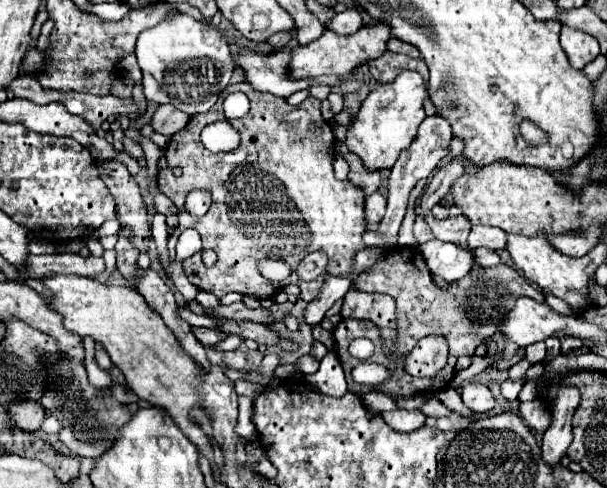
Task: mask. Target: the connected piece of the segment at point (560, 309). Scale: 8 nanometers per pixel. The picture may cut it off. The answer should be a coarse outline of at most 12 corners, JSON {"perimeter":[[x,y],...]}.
{"perimeter":[[543,290],[545,301],[563,315],[572,314],[572,309],[561,299]]}

